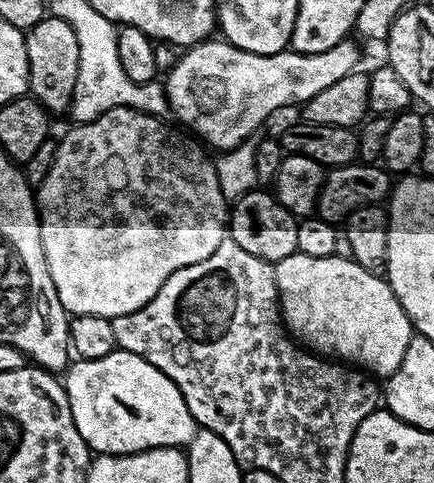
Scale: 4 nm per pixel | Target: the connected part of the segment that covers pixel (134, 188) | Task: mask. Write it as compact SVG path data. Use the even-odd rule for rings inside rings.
M115 107L90 120L89 123L73 126L71 128L73 131L64 140L62 138L59 140L50 173L38 188L38 214L42 249L50 281L54 281L58 301L62 301L69 316L97 315L112 320L119 315L134 313L134 309L142 309L142 305L150 302L154 293L162 289L170 273L186 265L206 261L206 257L210 257L210 253L214 253L214 249L218 249L220 242L226 238L226 200L218 185L215 162L211 158L208 160L209 152L199 142L187 143L178 132L171 131L164 122L163 118L147 115L144 111L135 111L132 107Z

